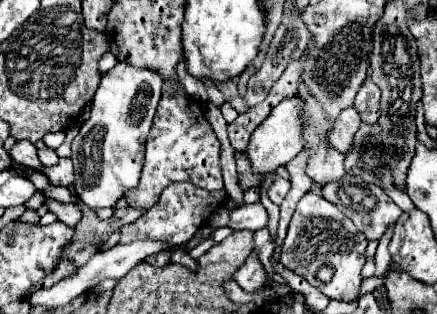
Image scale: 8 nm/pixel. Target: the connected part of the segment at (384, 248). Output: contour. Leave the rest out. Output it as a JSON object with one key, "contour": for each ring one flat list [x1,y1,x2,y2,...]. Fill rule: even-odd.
{"contour":[[390,224,384,236,379,241,374,260,375,260,375,275,382,277,386,275,390,269,392,261,391,255,388,250,390,239,393,235,394,224]]}

